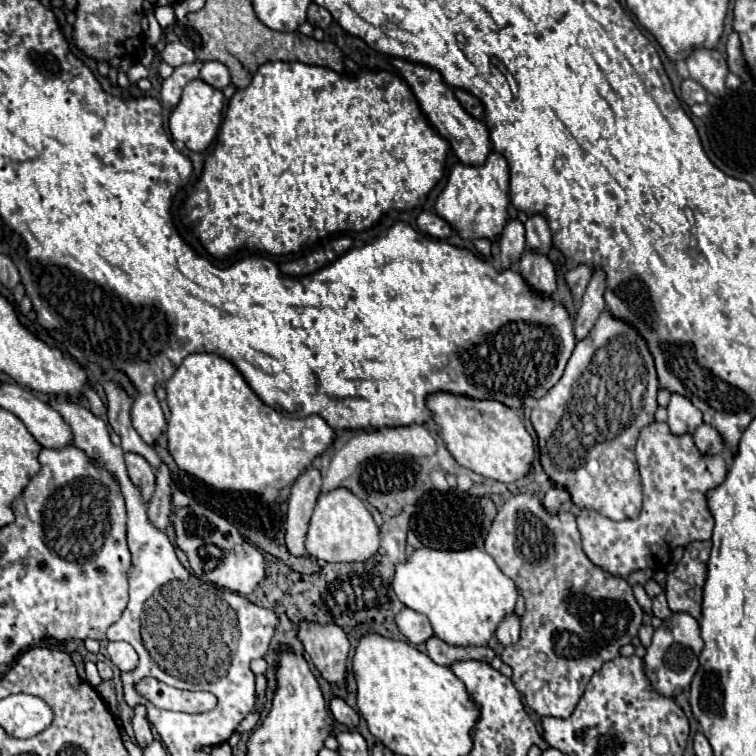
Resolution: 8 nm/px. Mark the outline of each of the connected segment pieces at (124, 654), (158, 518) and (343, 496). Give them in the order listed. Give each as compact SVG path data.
M110 642L108 644L108 654L114 666L118 666L120 670L128 670L136 666L136 652L132 646L128 646L126 642Z
M162 464L160 472L156 472L156 492L154 492L152 500L148 502L148 520L158 530L166 530L170 526L170 512L172 512L172 504L170 504L170 472Z
M348 488L320 492L306 532L308 554L324 562L360 562L372 558L376 548L380 548L378 526L364 502Z

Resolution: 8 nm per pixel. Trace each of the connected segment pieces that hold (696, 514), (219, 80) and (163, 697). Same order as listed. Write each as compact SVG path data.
M658 422L640 432L636 462L644 490L644 504L638 518L614 522L594 510L580 510L578 514L578 530L586 556L602 570L622 578L642 568L664 570L674 548L694 540L710 540L714 518L708 510L706 494L718 488L728 474L722 456L700 454L690 434L674 436L668 424Z
M204 62L200 68L200 80L204 80L206 84L222 90L230 84L230 74L228 68L222 62Z
M142 678L136 684L136 690L156 708L164 708L164 710L180 710L180 712L196 714L208 712L217 704L216 697L210 692L178 690L156 678Z

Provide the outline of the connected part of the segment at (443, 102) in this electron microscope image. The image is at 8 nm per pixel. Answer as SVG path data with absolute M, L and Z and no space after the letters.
M394 58L392 60L394 68L402 74L402 78L410 84L422 112L426 114L426 118L430 120L430 124L440 132L440 136L444 136L454 154L460 158L462 164L472 164L472 166L480 166L486 162L488 154L492 152L492 142L490 142L490 134L488 134L488 128L484 122L476 120L474 116L470 116L462 106L460 102L456 100L452 88L448 84L444 84L440 72L428 68L428 66L422 66L422 64L412 64L412 62L406 62L406 60L398 60Z

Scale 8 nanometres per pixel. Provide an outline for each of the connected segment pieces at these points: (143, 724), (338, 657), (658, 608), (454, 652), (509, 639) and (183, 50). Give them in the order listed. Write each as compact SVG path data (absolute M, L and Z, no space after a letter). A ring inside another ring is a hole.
M140 706L140 708L134 710L132 726L134 726L136 744L138 744L140 748L146 748L154 738L152 738L152 728L150 728L150 724L148 724L148 718L146 718L146 710L144 710L144 706Z
M304 622L298 632L304 642L306 652L312 656L312 662L322 672L328 682L344 684L346 678L346 658L350 642L346 632L336 624L332 628L320 628L320 624Z
M664 594L652 598L652 614L654 614L656 618L660 618L660 620L666 620L668 616L672 616L672 610L668 608Z
M438 636L428 638L426 642L428 656L442 666L450 666L456 660L482 660L482 662L492 662L494 650L488 646L450 646Z
M510 612L504 616L504 620L498 624L498 630L496 630L496 636L498 640L508 646L508 644L514 644L518 640L518 634L520 634L520 618Z
M170 42L170 44L166 44L166 48L162 52L162 60L168 62L172 68L178 68L182 64L196 62L196 54L182 42Z

